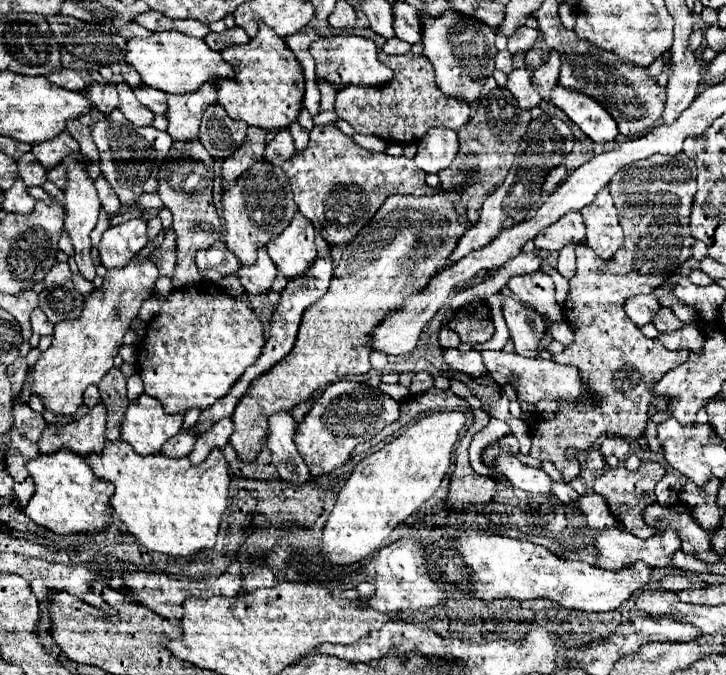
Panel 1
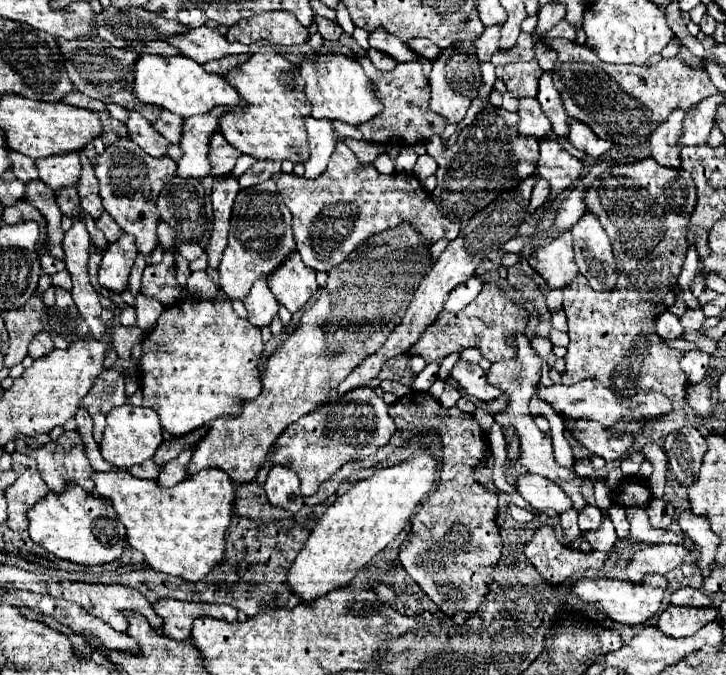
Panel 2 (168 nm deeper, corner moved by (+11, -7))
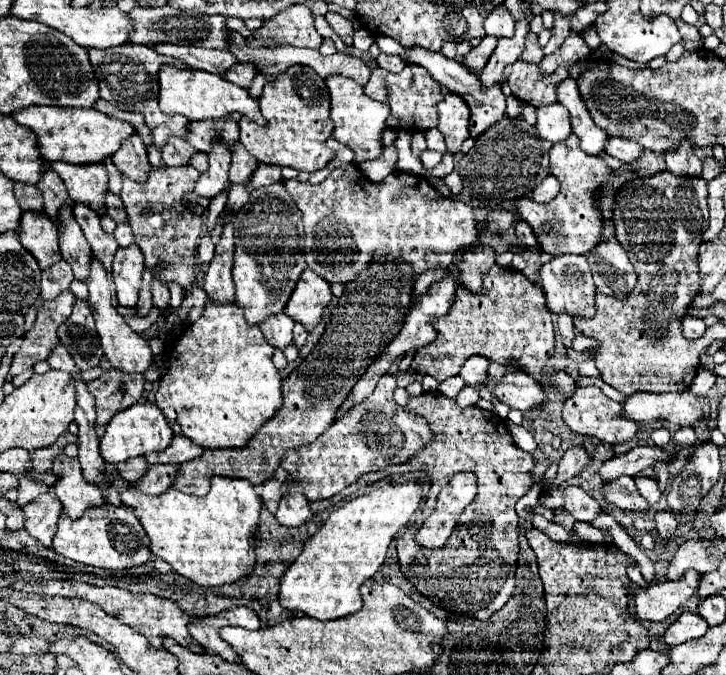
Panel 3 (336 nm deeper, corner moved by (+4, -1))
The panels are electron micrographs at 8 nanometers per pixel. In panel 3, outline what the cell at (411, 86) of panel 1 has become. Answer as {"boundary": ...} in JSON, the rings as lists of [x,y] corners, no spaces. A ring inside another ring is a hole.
{"boundary":[[[407,63],[401,73],[387,73],[385,69],[375,67],[365,85],[365,93],[375,101],[391,105],[391,115],[387,117],[389,129],[403,129],[415,133],[437,127],[437,103],[443,99],[443,93],[439,89],[439,83],[421,65]]]}

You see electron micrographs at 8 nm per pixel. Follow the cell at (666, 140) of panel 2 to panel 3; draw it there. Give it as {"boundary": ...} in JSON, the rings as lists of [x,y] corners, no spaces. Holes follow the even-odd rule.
{"boundary":[[[683,139],[675,149],[665,151],[667,169],[675,175],[701,175],[701,159],[695,155],[693,145]]]}

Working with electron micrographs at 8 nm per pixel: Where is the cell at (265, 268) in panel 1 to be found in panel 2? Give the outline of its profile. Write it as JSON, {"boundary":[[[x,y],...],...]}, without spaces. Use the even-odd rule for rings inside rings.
{"boundary":[[[264,279],[254,283],[250,295],[244,299],[244,307],[248,311],[248,321],[254,327],[266,327],[278,315],[278,303]]]}

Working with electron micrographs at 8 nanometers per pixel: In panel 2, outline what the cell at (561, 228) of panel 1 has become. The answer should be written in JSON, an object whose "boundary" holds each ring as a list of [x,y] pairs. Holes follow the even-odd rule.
{"boundary":[[[566,231],[562,237],[554,239],[548,247],[538,249],[528,257],[530,267],[546,281],[548,289],[564,289],[578,275],[572,253],[572,235]]]}

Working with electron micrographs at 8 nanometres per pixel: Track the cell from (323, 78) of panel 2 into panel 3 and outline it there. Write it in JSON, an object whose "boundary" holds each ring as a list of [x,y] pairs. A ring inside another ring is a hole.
{"boundary":[[[329,75],[325,83],[329,89],[329,97],[331,97],[331,121],[335,123],[333,137],[349,145],[355,151],[355,163],[379,157],[381,155],[381,131],[385,129],[389,105],[367,97],[363,91],[363,85],[359,85],[355,79],[349,79],[343,75]]]}

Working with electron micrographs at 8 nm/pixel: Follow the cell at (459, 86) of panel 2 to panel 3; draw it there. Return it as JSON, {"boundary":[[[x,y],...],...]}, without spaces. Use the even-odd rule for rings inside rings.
{"boundary":[[[447,93],[443,101],[437,105],[439,109],[439,125],[437,129],[445,135],[447,149],[451,153],[461,151],[461,143],[469,137],[469,105],[457,93]]]}

